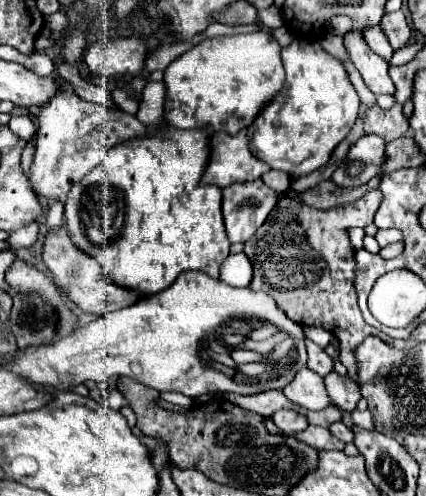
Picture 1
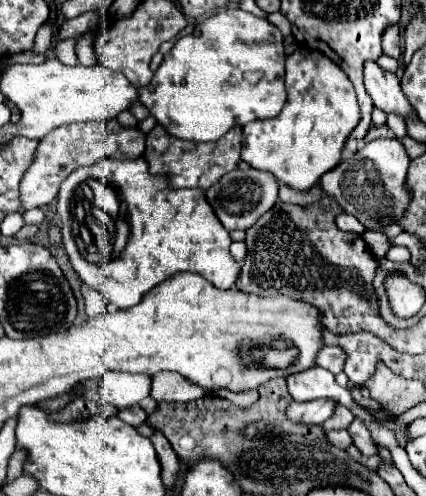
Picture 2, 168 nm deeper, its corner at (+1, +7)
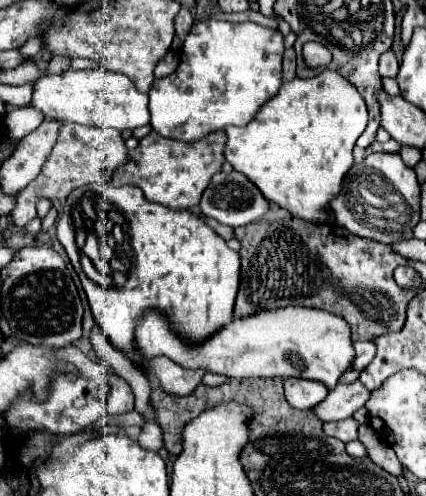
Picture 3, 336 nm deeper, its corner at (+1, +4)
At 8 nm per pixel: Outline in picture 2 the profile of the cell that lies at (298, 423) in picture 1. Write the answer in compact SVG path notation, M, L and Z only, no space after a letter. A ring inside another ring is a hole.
M312 400L312 402L292 402L288 408L288 418L304 424L324 424L334 414L334 400Z

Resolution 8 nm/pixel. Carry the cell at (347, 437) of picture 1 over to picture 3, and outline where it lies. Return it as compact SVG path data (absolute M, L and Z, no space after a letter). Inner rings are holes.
M360 425L358 441L366 447L368 457L376 465L384 467L384 471L388 471L392 475L402 475L402 465L400 465L396 453L392 451L392 447L370 425Z

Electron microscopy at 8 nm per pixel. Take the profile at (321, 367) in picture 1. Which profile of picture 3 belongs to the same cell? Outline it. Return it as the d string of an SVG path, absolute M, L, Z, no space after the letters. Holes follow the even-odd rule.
M354 341L354 361L352 361L352 369L364 369L370 361L372 361L372 357L374 357L374 351L376 351L376 347L372 347L372 343L368 343L368 341Z

